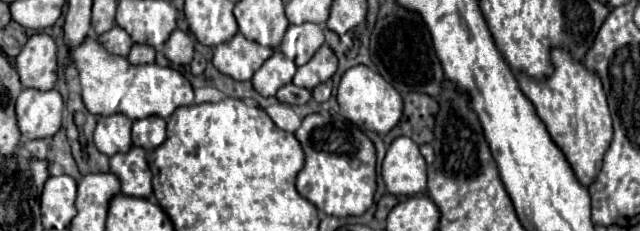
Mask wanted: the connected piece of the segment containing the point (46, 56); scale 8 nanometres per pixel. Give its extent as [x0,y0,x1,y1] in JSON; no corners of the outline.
[16,34,58,90]

